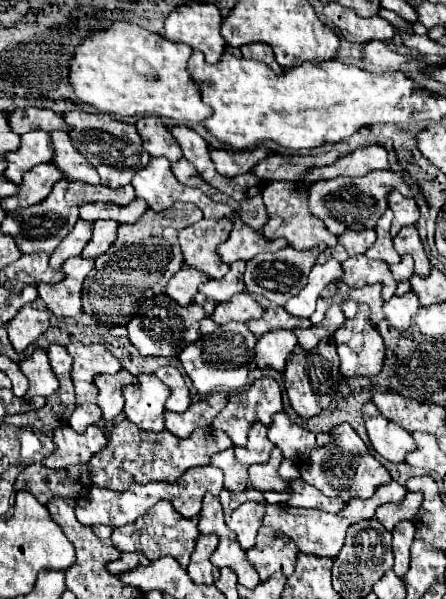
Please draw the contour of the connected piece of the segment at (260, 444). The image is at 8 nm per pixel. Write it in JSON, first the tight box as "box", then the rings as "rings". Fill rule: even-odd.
{"box":[235,423,275,465],"rings":[[[253,423],[249,431],[249,441],[245,447],[235,447],[235,457],[237,461],[245,465],[253,463],[267,463],[269,453],[275,445],[267,439],[267,427],[263,423]]]}

